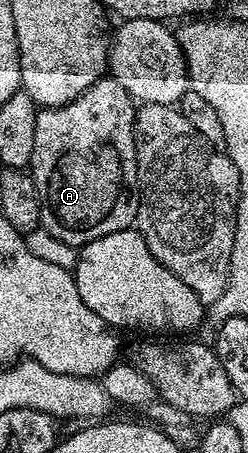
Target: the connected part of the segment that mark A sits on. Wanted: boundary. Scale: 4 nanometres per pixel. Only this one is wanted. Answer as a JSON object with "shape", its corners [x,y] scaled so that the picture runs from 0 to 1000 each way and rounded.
{"shape":[[[435,166],[399,172],[367,192],[351,192],[351,201],[335,201],[335,210],[319,210],[319,219],[302,219],[266,232],[242,232],[218,241],[153,238],[149,260],[141,263],[141,320],[125,338],[125,351],[113,371],[125,375],[125,389],[149,428],[157,430],[157,448],[165,450],[165,497],[190,510],[206,510],[206,519],[222,519],[222,528],[254,528],[254,536],[323,545],[367,536],[383,528],[415,528],[415,519],[448,519],[464,510],[496,510],[524,503],[552,483],[552,307],[544,287],[552,280],[552,232],[536,214],[496,192],[480,192],[480,183],[456,170]]]}

